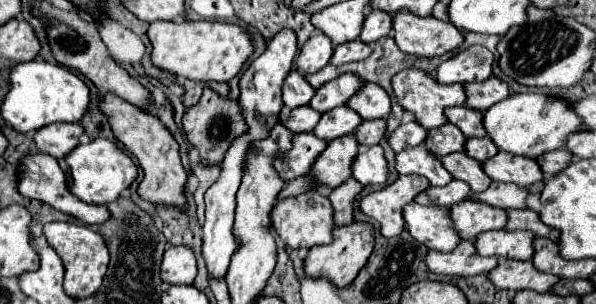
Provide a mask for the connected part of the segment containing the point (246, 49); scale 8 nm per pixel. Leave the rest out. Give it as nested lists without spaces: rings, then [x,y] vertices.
[[[155,21],[149,25],[149,41],[153,45],[153,65],[193,81],[231,81],[247,59],[253,55],[251,35],[233,23],[221,21]]]

